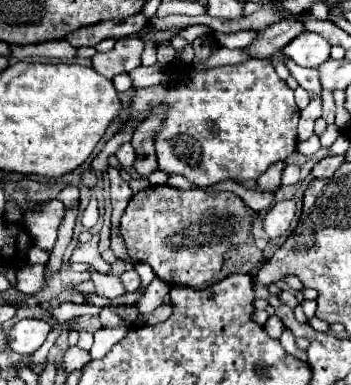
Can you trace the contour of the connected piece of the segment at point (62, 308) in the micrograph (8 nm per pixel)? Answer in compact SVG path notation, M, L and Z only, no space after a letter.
M71 302L63 303L59 307L55 308L50 312L49 324L64 323L75 316L81 315L99 315L102 308L91 305L79 305Z

